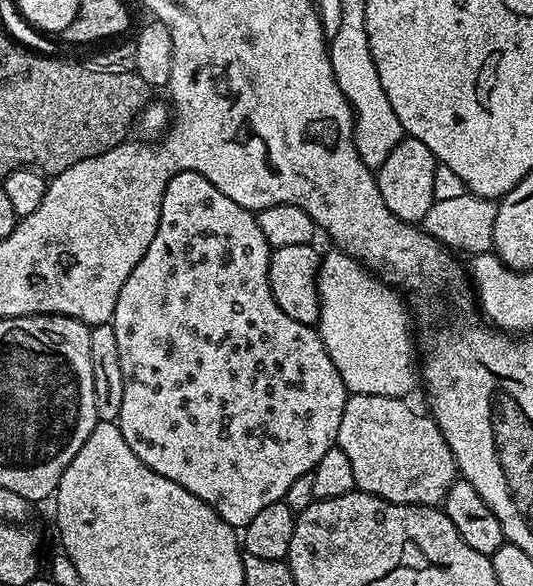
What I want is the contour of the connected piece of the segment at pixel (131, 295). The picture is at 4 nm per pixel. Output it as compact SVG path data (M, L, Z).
M187 170L180 172L166 185L166 191L162 197L162 215L158 221L152 244L148 244L148 252L144 252L140 264L136 264L136 268L132 268L128 280L124 280L124 288L120 288L120 300L116 300L112 319L112 325L116 332L116 349L120 352L120 372L124 372L124 401L120 403L120 416L117 424L124 436L125 443L128 444L128 448L132 448L132 452L136 452L136 456L145 466L152 468L152 472L156 472L160 476L168 476L168 480L180 484L180 488L188 488L188 492L192 492L192 496L200 496L200 500L204 500L204 504L208 504L228 525L235 528L247 526L252 518L259 515L265 507L273 502L283 501L288 488L297 478L314 471L316 464L320 464L320 456L324 456L324 452L328 452L328 448L338 441L340 416L344 416L344 404L348 397L344 380L340 380L340 372L336 372L336 364L332 364L332 356L328 356L317 329L314 326L300 324L300 320L292 320L292 316L288 316L281 310L280 304L276 304L276 300L272 296L272 288L268 284L268 264L270 263L271 249L268 240L264 240L264 232L260 232L257 217L251 211L236 204L236 200L228 200L228 196L224 196L224 192L220 192L220 188L213 186L208 179L200 176L197 172L188 172Z

